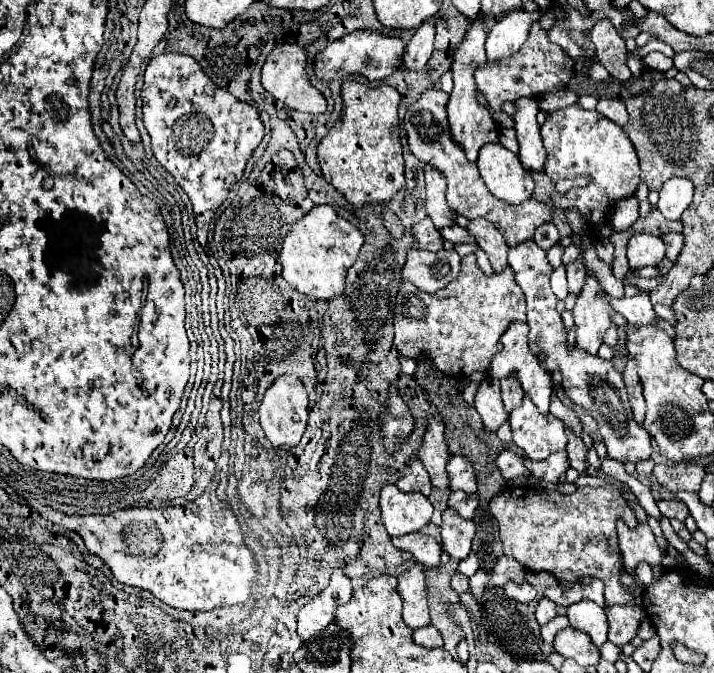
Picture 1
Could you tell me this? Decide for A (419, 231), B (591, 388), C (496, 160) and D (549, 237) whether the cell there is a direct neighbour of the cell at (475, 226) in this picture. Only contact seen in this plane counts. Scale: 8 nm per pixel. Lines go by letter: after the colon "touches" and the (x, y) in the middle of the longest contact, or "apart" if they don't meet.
A: apart
B: touches (507, 256)
C: apart
D: apart

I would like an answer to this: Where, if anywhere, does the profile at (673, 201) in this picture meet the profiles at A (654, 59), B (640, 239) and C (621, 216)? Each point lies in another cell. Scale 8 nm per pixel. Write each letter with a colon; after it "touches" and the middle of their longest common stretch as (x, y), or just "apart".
A: apart
B: apart
C: apart

